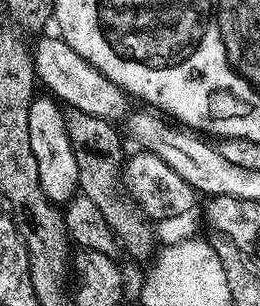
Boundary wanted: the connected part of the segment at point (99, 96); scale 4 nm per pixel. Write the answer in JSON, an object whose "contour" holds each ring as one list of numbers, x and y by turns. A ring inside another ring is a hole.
{"contour":[[45,35,37,43,37,48,32,48,33,73,34,76,46,87,48,94,52,98,68,105,77,111,83,111,93,117,100,119,114,120,125,107,127,96,120,87,116,87,110,79,103,77,99,69,95,69,71,45,67,45,64,39]]}

